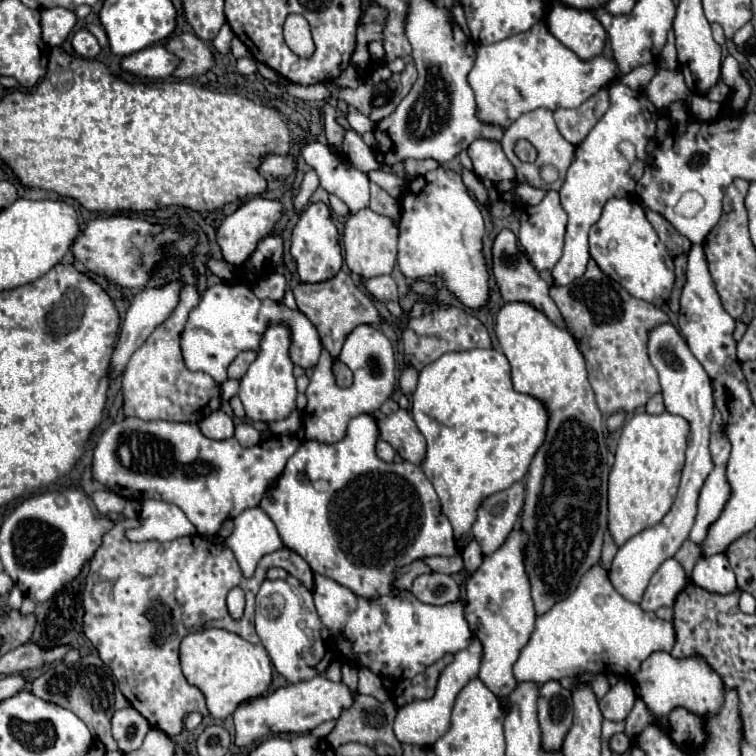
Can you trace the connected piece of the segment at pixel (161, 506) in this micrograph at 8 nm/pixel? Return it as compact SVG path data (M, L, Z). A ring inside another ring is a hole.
M144 501L138 521L140 527L126 531L130 541L172 541L196 533L184 511L164 501Z

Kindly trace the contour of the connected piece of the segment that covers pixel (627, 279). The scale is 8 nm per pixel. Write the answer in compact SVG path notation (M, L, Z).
M610 199L604 205L602 217L590 229L590 255L598 267L618 281L632 297L662 305L668 303L674 287L674 259L672 269L666 263L666 247L648 223L642 207L632 199Z

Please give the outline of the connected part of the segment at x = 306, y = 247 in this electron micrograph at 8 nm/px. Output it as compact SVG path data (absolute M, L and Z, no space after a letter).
M310 203L308 209L300 215L294 231L290 255L296 263L296 271L302 283L320 283L332 279L342 267L342 249L338 239L338 229L330 219L330 209L324 203Z

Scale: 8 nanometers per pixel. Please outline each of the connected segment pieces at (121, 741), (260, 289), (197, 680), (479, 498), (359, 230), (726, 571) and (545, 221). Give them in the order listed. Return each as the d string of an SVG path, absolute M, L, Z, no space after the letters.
M134 707L116 711L112 717L112 737L116 739L118 749L122 753L138 751L148 731L150 731L148 721Z
M270 273L268 277L260 279L254 285L254 295L258 299L272 299L272 301L282 301L284 297L284 287L286 287L286 279L280 273Z
M206 629L186 635L180 647L180 663L186 679L206 695L206 703L214 719L226 719L236 711L236 707L240 707L240 703L266 693L272 683L272 661L266 649L224 629Z
M470 349L470 351L460 351L460 353L444 353L440 359L436 359L434 363L426 365L422 371L420 371L420 377L418 377L418 387L412 395L412 419L414 423L418 425L420 433L424 435L426 439L426 457L422 459L420 467L424 471L424 475L430 479L432 487L436 489L438 493L438 499L440 499L440 505L442 505L442 515L448 517L448 521L452 523L454 527L454 537L460 539L460 537L466 537L472 529L472 523L476 521L476 511L480 507L480 503L488 497L488 495L494 495L502 489L508 489L512 483L516 481L522 481L524 475L528 473L528 465L534 457L534 453L538 451L538 447L542 445L544 441L544 435L546 435L546 423L548 423L548 413L546 413L546 407L530 397L530 395L522 395L522 393L516 393L512 389L512 381L510 381L510 365L508 365L508 359L502 355L502 351L496 351L496 349Z
M362 209L356 215L350 215L344 227L344 235L342 235L344 261L348 269L360 275L362 279L390 275L396 263L396 239L398 239L398 229L392 223L392 219L378 215L370 209Z
M716 553L710 557L700 557L694 571L692 583L704 587L710 593L732 593L736 589L736 575L728 563L724 553Z
M548 191L546 197L542 199L542 203L522 209L518 241L524 247L532 267L538 273L550 271L558 263L558 259L562 255L562 247L564 247L564 229L566 229L566 213L560 207L560 199L558 199L556 191Z

